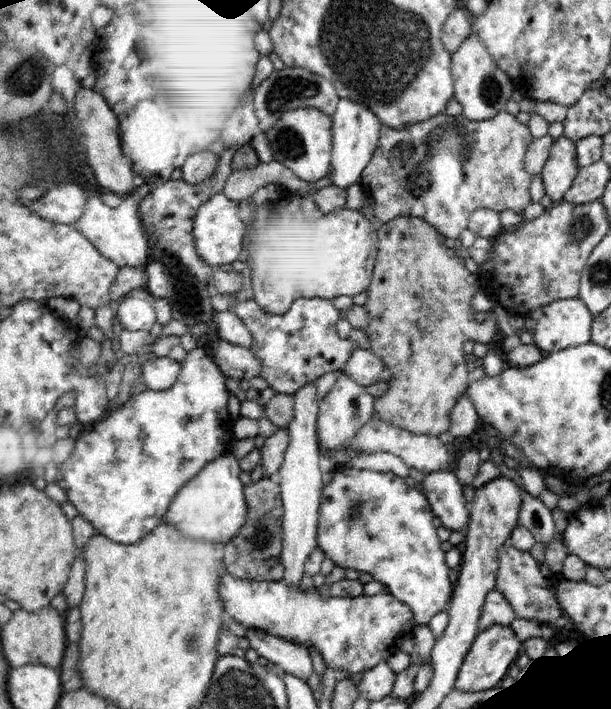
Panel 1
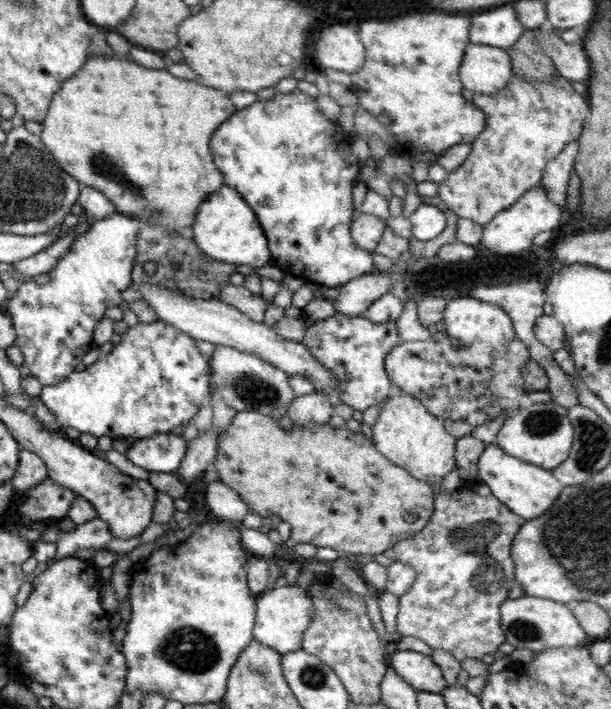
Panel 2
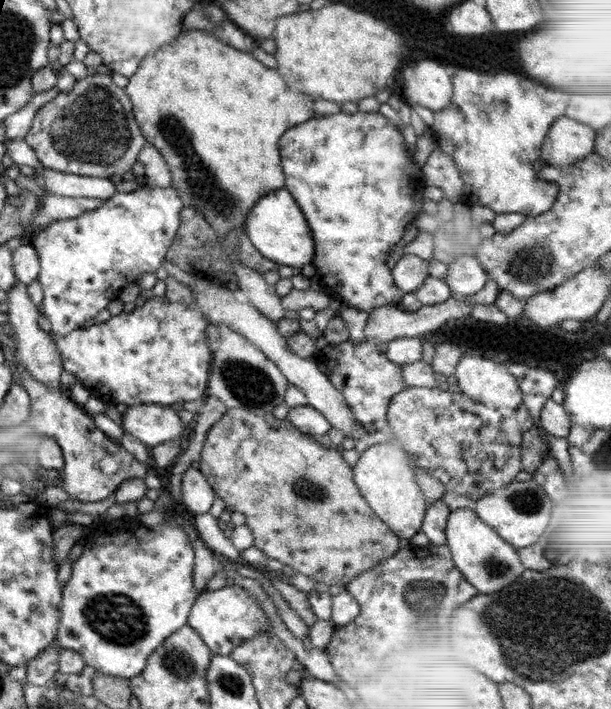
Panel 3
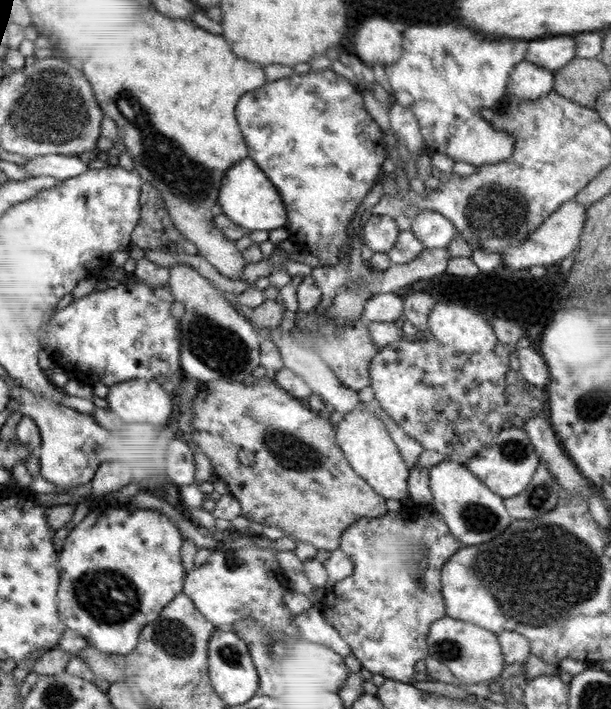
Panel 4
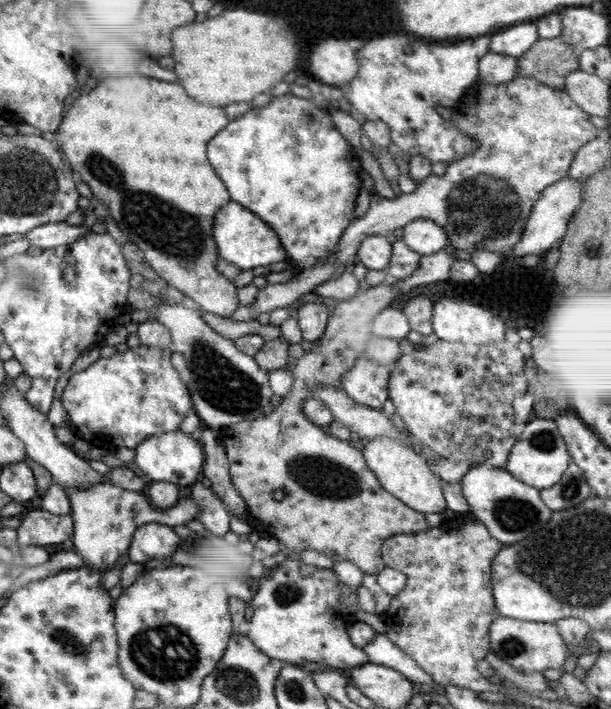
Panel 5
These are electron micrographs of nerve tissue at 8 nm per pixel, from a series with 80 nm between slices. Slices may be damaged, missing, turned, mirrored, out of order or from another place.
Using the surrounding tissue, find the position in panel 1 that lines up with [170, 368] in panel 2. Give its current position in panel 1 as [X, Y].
[360, 508]

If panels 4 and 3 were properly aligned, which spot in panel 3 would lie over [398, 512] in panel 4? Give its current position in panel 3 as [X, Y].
[411, 556]

